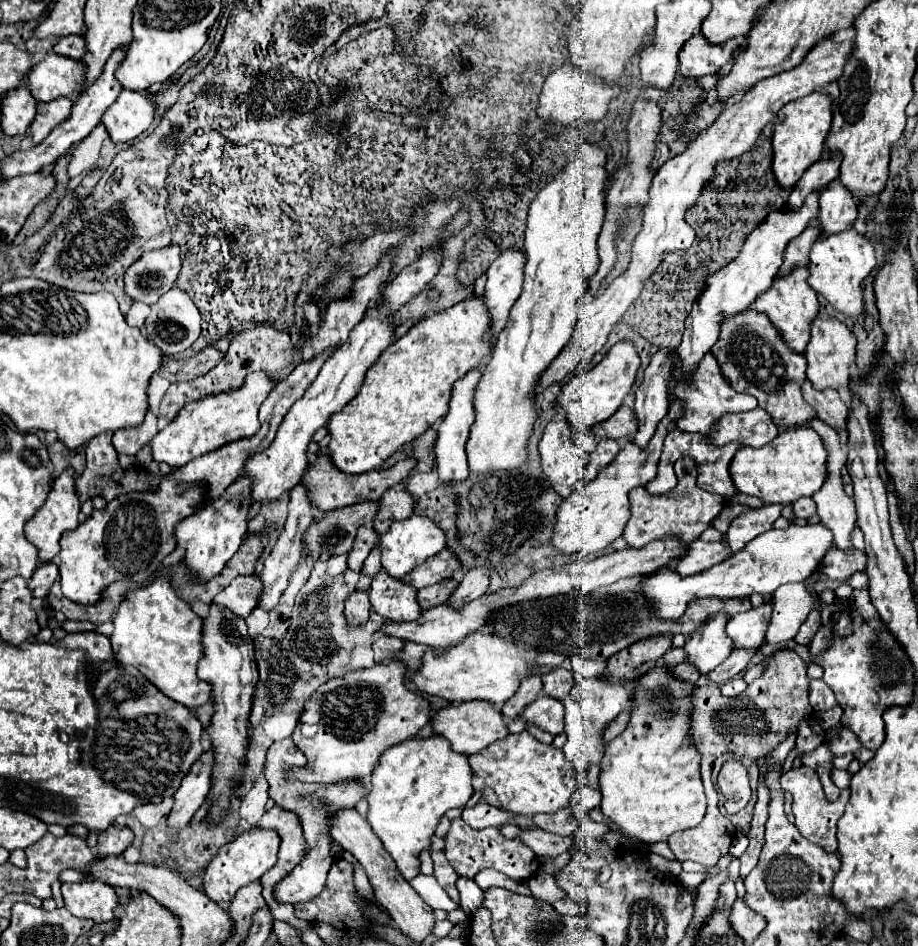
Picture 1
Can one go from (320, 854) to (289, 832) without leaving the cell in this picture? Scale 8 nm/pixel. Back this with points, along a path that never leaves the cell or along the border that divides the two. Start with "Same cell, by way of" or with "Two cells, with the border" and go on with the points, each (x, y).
Two cells, with the border (294, 904), (278, 902), (274, 894), (275, 887), (299, 863), (301, 863), (301, 861), (305, 858), (306, 852), (308, 850)

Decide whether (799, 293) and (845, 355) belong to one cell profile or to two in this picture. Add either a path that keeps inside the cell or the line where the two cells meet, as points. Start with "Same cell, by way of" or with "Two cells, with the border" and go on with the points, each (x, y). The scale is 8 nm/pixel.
Two cells, with the border (804, 354), (806, 346), (809, 344), (811, 323), (813, 322), (813, 319), (819, 313), (821, 313)

